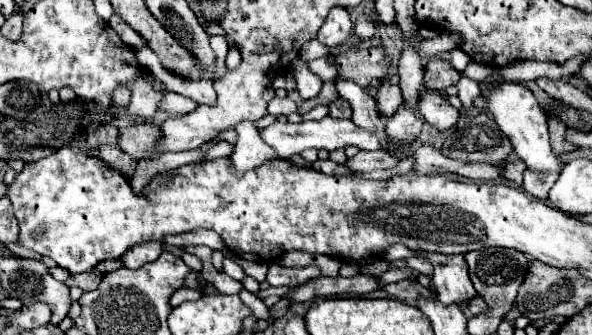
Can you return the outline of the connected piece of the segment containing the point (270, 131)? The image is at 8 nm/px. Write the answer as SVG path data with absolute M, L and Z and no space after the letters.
M326 116L322 120L304 120L300 124L274 122L260 130L260 138L266 144L270 144L272 148L276 148L280 158L290 158L292 154L300 154L306 148L318 148L318 150L320 148L336 150L336 148L346 148L346 146L356 146L360 150L380 150L382 148L376 132L356 126L352 120L340 120L340 118L332 118L332 116Z

